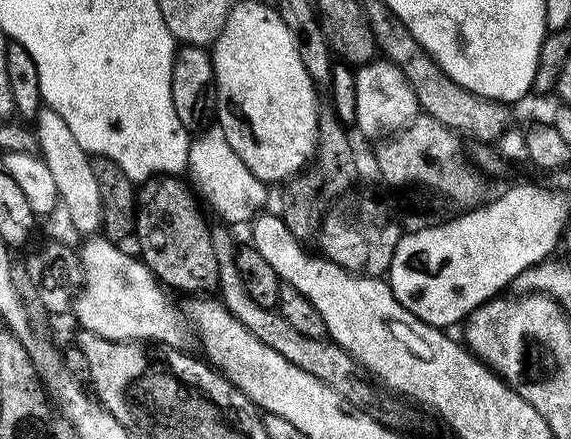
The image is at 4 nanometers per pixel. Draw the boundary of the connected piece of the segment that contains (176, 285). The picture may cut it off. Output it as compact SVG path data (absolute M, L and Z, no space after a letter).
M155 176L146 179L137 187L136 232L140 240L140 257L142 263L154 273L154 277L162 283L163 287L171 291L172 289L183 290L183 295L186 296L206 296L218 289L218 265L210 235L212 226L211 223L206 223L205 216L198 211L198 202L190 195L191 187L189 185L186 187L182 180L178 176Z

